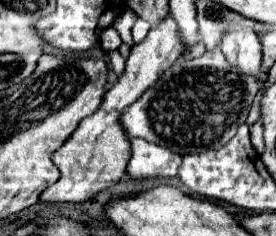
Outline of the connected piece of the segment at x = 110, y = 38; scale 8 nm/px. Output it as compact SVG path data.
M105 28L105 32L101 34L101 46L103 46L103 50L117 50L119 46L121 46L121 38L119 38L119 34L117 34L117 30L115 28Z

